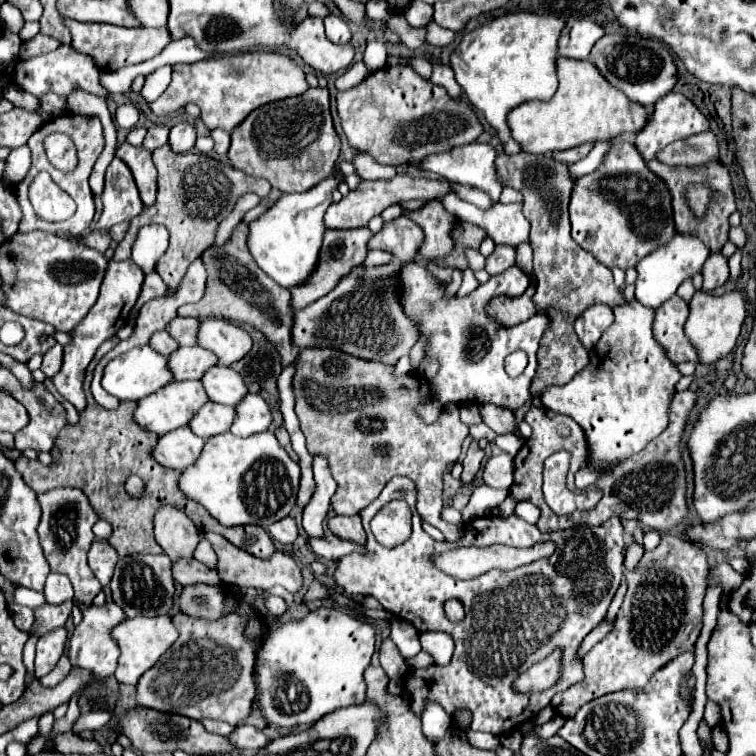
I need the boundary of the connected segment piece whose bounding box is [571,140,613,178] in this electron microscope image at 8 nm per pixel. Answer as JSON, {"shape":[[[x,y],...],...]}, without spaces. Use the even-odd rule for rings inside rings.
{"shape":[[[613,140],[597,142],[597,144],[593,146],[593,150],[589,152],[589,156],[587,156],[587,158],[583,158],[583,160],[579,160],[579,162],[571,164],[571,174],[575,174],[577,178],[581,178],[581,176],[585,176],[585,174],[595,172],[595,170],[603,164],[605,154],[609,152],[609,148],[611,148],[611,146],[613,146]]]}

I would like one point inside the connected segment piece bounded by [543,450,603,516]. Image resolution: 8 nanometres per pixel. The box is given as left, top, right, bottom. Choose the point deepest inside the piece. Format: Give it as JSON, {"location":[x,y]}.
{"location":[559,498]}

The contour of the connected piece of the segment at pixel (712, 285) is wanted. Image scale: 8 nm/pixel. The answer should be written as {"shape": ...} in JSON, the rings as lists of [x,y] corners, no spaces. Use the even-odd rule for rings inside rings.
{"shape":[[[711,252],[703,266],[703,292],[711,292],[729,280],[729,264],[721,252]]]}

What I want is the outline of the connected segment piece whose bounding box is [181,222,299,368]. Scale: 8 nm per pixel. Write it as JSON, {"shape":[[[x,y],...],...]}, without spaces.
{"shape":[[[239,224],[227,244],[207,248],[201,254],[201,260],[207,268],[207,288],[205,294],[199,302],[181,306],[181,316],[191,316],[191,318],[225,318],[231,322],[239,324],[249,324],[255,330],[259,330],[279,352],[281,356],[281,366],[287,368],[289,364],[295,362],[295,356],[299,354],[299,348],[291,344],[291,320],[293,320],[293,310],[289,306],[289,290],[275,284],[261,268],[255,264],[247,244],[247,224]]]}

